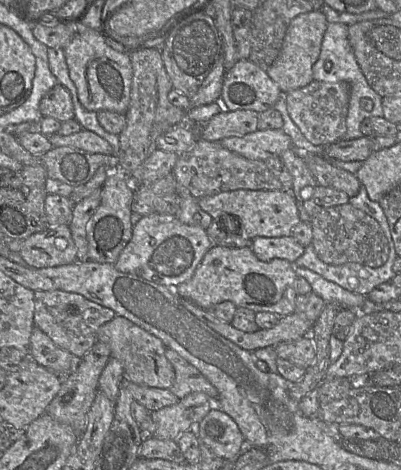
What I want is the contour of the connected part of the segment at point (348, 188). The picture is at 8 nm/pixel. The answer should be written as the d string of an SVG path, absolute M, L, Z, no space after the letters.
M303 154L303 158L319 185L341 190L349 197L358 194L361 182L356 174L333 166L324 155Z

